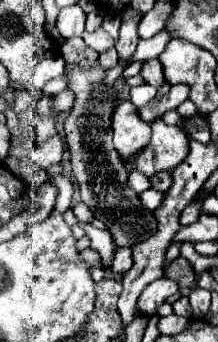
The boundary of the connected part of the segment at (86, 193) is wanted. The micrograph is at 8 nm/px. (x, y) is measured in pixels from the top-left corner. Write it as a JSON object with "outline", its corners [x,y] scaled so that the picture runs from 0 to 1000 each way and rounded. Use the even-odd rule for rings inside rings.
{"outline":[[[372,108],[298,120],[280,132],[280,161],[307,184],[362,190],[344,202],[307,202],[317,260],[344,272],[353,289],[298,354],[298,383],[307,383],[307,424],[326,436],[335,500],[372,553],[372,582],[436,617],[445,640],[463,640],[491,658],[528,716],[610,722],[610,711],[674,699],[720,670],[720,652],[702,640],[702,623],[647,605],[628,564],[583,547],[583,494],[555,477],[546,447],[528,442],[509,412],[500,348],[537,278],[500,254],[454,254],[454,237],[482,219],[482,208],[445,190],[454,155],[408,143]]]}

